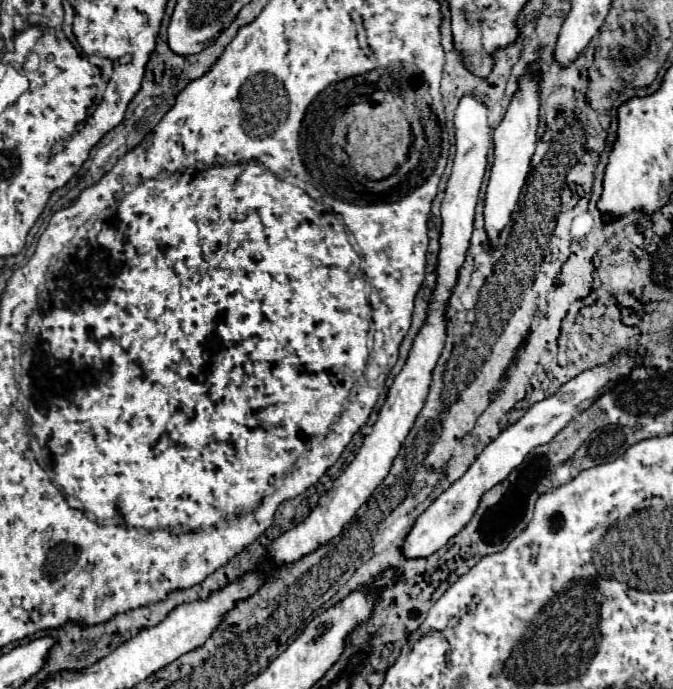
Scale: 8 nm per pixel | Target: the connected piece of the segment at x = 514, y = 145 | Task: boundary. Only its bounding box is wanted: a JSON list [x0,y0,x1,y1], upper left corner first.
[484,74,538,244]

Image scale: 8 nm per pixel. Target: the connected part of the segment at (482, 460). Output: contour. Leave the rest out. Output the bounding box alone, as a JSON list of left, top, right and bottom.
[402,354,634,558]

